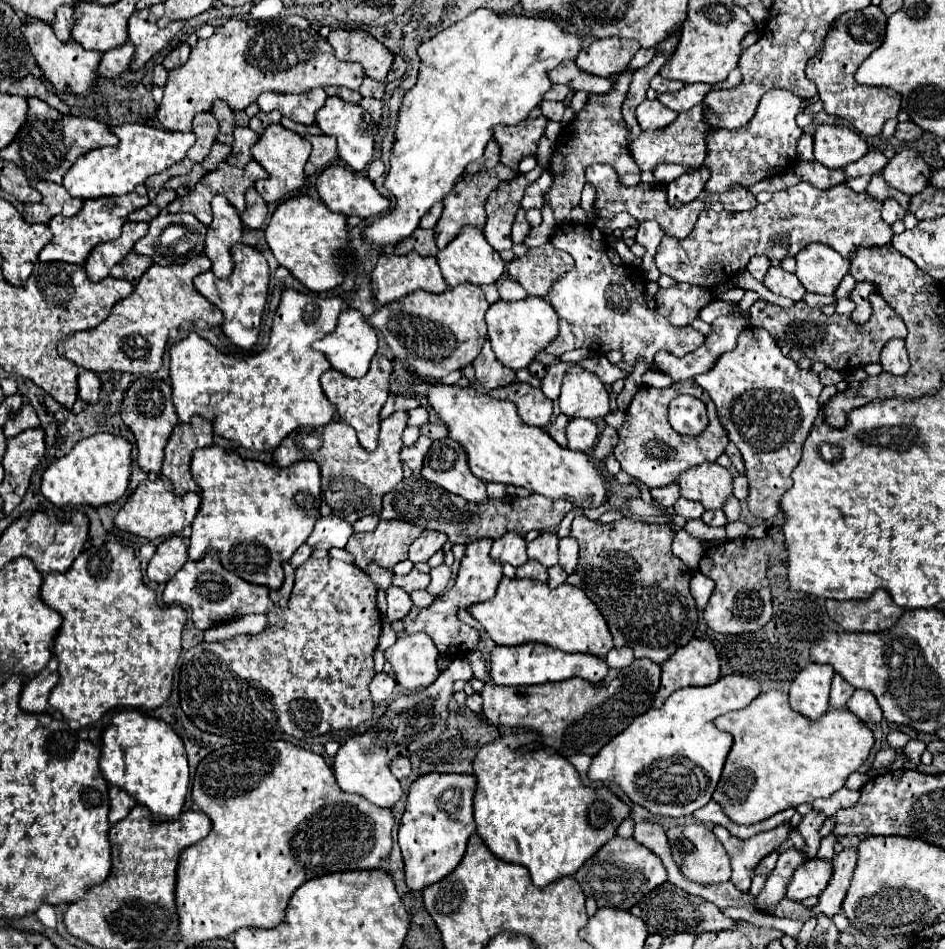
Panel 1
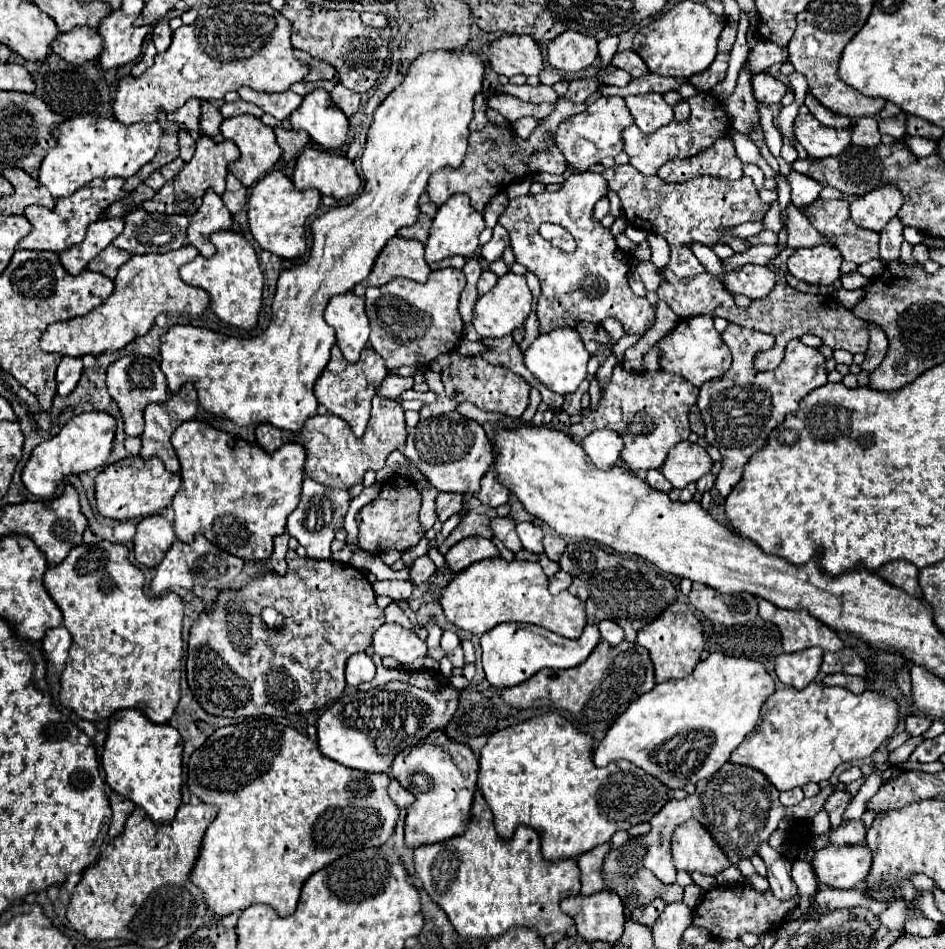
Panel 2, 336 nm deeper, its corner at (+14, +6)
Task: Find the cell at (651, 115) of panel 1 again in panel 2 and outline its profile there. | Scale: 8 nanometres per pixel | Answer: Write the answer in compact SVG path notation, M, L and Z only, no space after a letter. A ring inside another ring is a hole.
M661 93L631 95L625 97L625 101L635 119L635 125L643 129L643 133L653 133L673 121L673 109L665 103Z

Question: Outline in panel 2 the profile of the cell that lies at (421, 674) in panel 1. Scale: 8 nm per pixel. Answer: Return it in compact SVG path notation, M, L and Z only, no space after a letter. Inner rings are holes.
M381 625L373 635L373 649L381 657L393 657L401 665L413 663L417 657L425 657L425 667L439 671L439 663L427 657L427 643L417 637L415 631L401 625Z

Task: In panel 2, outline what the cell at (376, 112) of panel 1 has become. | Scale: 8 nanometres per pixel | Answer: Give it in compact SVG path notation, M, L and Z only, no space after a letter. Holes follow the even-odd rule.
M337 83L335 89L331 91L331 99L335 101L335 105L337 105L347 117L351 117L351 115L357 113L357 109L359 109L361 95L357 95L357 93L345 89L341 83Z

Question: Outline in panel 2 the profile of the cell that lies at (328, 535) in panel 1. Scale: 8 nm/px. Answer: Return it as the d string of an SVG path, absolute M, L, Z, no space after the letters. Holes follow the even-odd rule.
M307 477L303 481L301 501L297 509L287 517L287 533L305 547L311 559L329 559L331 541L335 539L335 533L343 529L343 519L349 509L349 501L351 497L347 489L329 489L327 485L321 485Z

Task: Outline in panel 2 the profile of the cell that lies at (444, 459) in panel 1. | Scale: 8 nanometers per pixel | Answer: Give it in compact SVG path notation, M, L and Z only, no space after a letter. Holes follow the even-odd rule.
M455 411L449 415L421 419L417 427L411 429L403 453L421 469L425 479L437 491L469 495L475 495L479 491L479 481L495 459L493 445L483 427L477 421L467 419Z

